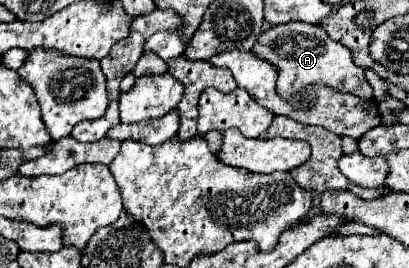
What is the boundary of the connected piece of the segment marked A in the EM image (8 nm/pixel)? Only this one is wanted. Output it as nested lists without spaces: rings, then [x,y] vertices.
[[[308,23],[274,25],[258,37],[256,45],[252,47],[252,53],[278,69],[276,93],[280,93],[280,97],[284,99],[290,99],[292,95],[304,91],[308,85],[326,85],[334,91],[348,91],[360,99],[374,99],[372,87],[364,79],[362,69],[354,65],[350,51],[344,45],[332,41],[328,33],[324,33],[324,29],[320,29],[318,25]]]

